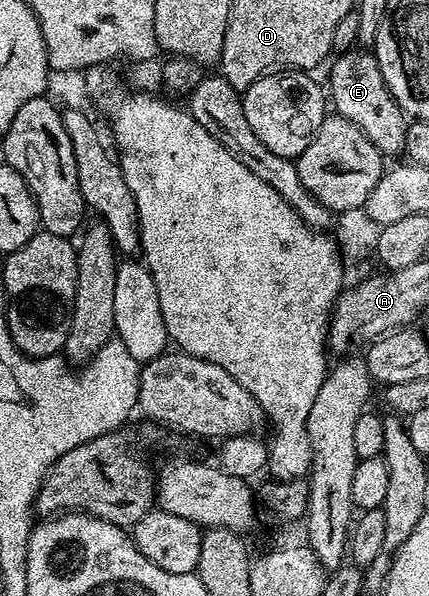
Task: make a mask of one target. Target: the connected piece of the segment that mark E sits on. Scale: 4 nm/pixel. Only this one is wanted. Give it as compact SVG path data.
M350 51L336 58L333 70L329 73L327 93L336 116L347 119L371 139L371 143L386 158L400 154L405 148L407 135L407 114L399 107L399 103L391 95L387 83L383 79L383 71L379 71L376 56L369 51Z

